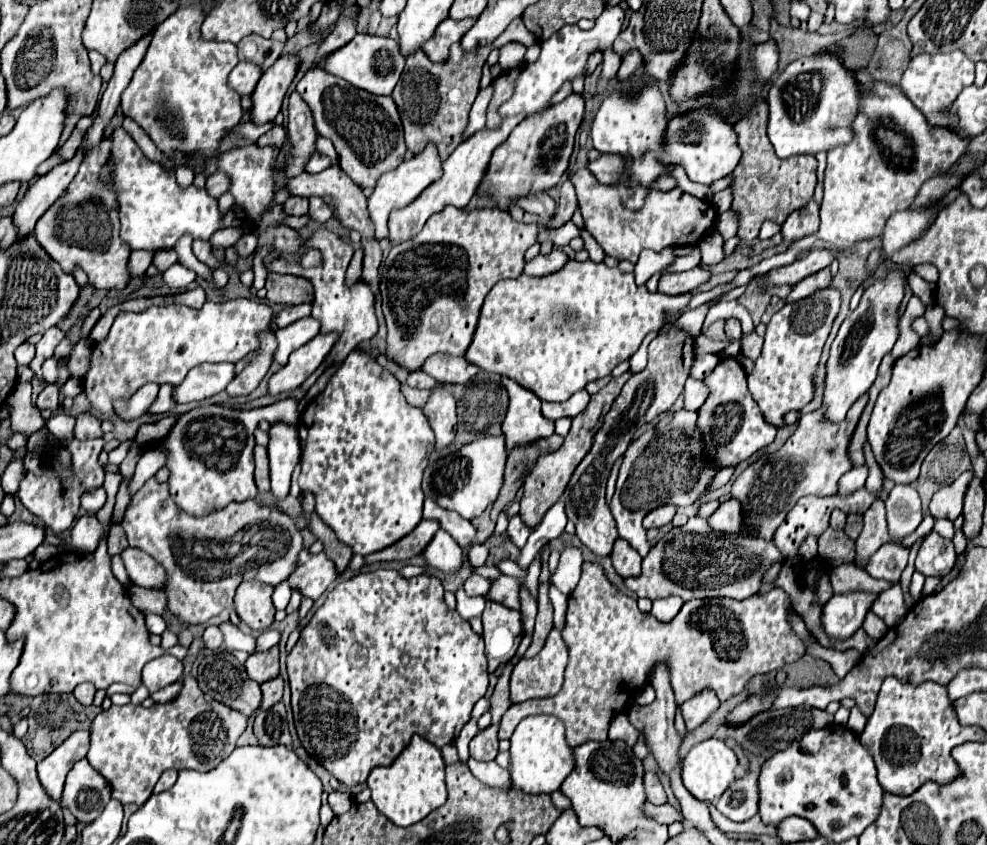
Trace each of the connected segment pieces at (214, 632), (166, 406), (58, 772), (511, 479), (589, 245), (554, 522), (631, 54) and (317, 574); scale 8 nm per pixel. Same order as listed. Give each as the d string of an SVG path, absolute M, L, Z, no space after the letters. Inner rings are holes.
M210 625L210 627L204 629L202 639L204 639L204 643L206 643L206 649L212 649L212 651L222 645L222 633L220 633L220 629L214 627L214 625Z
M162 385L154 401L154 407L150 407L150 413L168 413L170 409L174 409L178 403L174 403L172 395L174 395L174 385Z
M88 729L72 733L58 749L54 749L46 759L38 763L38 779L54 801L60 801L68 771L74 767L76 761L86 757L90 745L88 735Z
M552 435L552 437L544 437L542 441L534 441L534 445L526 445L526 449L512 449L508 455L508 463L506 463L506 473L504 473L504 487L492 507L492 521L498 519L500 511L514 499L516 491L522 487L524 477L528 473L528 469L536 463L536 459L542 453L550 453L556 451L562 445L564 437L560 435Z
M585 229L581 233L582 239L584 239L584 249L588 252L590 260L600 263L606 257L606 254L596 242L596 240Z
M556 501L548 513L542 517L538 529L534 529L526 541L526 545L522 547L522 553L520 553L520 559L518 559L518 565L528 569L528 565L532 563L534 555L538 553L538 549L552 541L554 537L560 537L564 533L564 527L566 527L566 511L564 511L564 505L560 501ZM548 513L554 513L554 515L548 515Z
M637 50L629 51L621 59L621 66L617 73L617 78L620 81L627 81L631 79L635 72L643 66L643 59Z
M302 549L298 555L298 567L294 567L294 573L290 573L286 581L290 587L298 587L302 595L318 599L336 579L338 571L324 553L310 555L306 549Z

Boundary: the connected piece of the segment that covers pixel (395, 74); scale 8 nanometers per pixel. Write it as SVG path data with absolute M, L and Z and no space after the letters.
M358 33L350 43L346 43L342 49L336 49L326 57L324 69L332 75L338 75L346 79L350 85L364 89L374 95L390 95L402 75L404 69L404 57L398 51L398 43L390 37L378 37L368 33Z

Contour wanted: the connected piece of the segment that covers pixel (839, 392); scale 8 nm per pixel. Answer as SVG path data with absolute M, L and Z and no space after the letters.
M908 267L892 269L884 281L876 281L866 287L860 305L844 319L840 331L830 347L830 357L826 363L826 379L822 393L822 409L828 421L842 421L852 403L864 395L876 379L878 365L886 353L892 351L898 339L898 305L904 297L904 277L910 273Z

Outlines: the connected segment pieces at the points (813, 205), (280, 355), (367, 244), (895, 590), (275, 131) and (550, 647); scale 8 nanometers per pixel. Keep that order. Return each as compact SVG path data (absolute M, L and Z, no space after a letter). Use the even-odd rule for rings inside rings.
M810 201L810 205L802 207L800 211L794 211L784 223L782 223L782 237L786 243L792 243L796 239L802 239L806 235L812 235L818 231L820 217L818 217L820 205L816 201Z
M306 317L306 319L300 319L288 327L282 327L282 329L276 329L276 339L278 339L278 347L274 351L274 359L280 363L280 365L286 365L288 361L288 355L306 345L310 339L314 339L320 331L320 323L312 317Z
M328 167L320 173L308 173L304 171L302 175L290 179L288 183L288 189L292 195L302 195L302 197L312 197L312 195L328 195L328 197L334 197L334 205L338 205L336 213L338 213L338 219L344 227L348 229L356 229L360 235L362 235L362 247L364 247L364 271L362 271L362 281L366 281L370 285L370 289L374 291L374 295L378 295L378 267L380 267L380 259L382 259L382 251L378 247L378 241L374 239L374 225L370 221L370 215L368 215L368 209L366 209L366 197L362 193L362 189L358 189L354 185L354 181L350 181L350 177L346 177L346 173L342 173L342 169L338 167Z
M892 585L890 589L882 591L876 597L871 610L878 613L880 619L884 619L884 623L888 627L894 627L902 621L902 617L906 615L906 605L904 605L904 597L902 597L902 589L900 585Z
M274 123L272 129L270 129L268 133L264 133L264 135L258 139L258 145L260 145L260 147L274 146L280 149L282 143L284 143L284 137L286 137L284 125L276 125L276 123Z
M552 629L536 657L520 659L516 663L509 683L512 703L520 703L532 697L554 697L562 687L566 661L566 643L562 641L560 631Z

